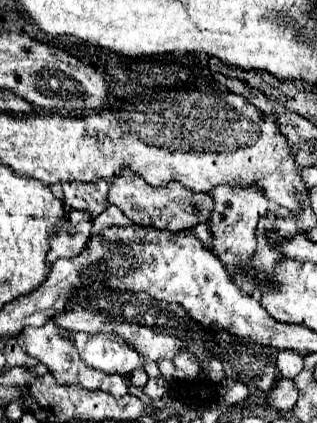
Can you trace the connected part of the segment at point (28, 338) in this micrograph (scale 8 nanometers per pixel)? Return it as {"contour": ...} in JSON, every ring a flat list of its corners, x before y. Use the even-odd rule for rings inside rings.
{"contour":[[48,320,40,328,32,328,32,326,24,328,20,334,20,344,26,348,26,352,30,356,36,356,42,364,46,364,50,368,50,372,56,376,58,384,82,384,88,390,106,390,114,396,126,396,128,394,128,384,114,384,114,380,118,382,118,376,114,378,114,374,104,374,104,372,88,368,80,360,72,338,66,334,66,330,60,330,56,326,56,322,52,322,52,320]]}

